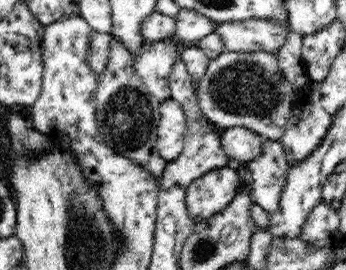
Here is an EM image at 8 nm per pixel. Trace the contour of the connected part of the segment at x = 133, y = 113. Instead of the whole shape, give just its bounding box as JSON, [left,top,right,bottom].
[96,36,168,178]

